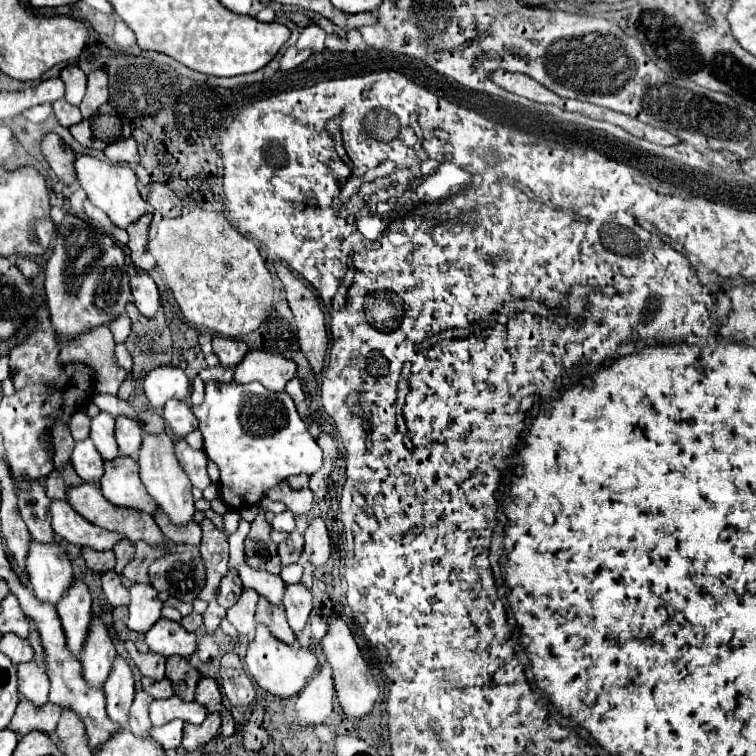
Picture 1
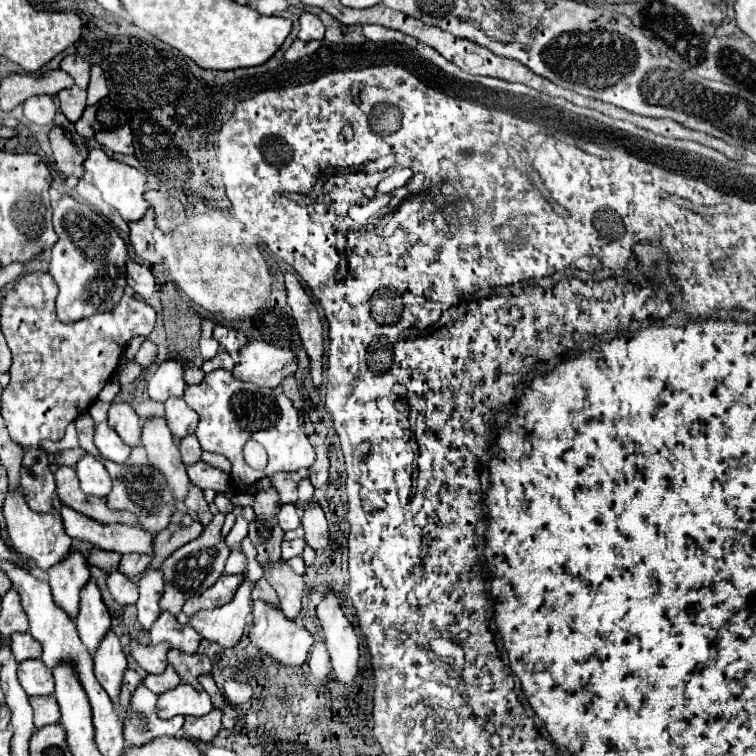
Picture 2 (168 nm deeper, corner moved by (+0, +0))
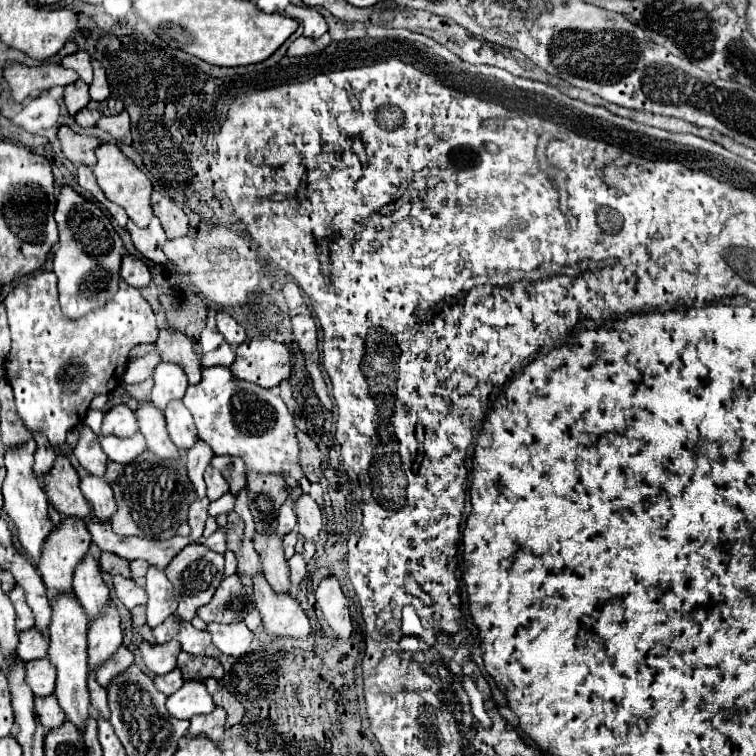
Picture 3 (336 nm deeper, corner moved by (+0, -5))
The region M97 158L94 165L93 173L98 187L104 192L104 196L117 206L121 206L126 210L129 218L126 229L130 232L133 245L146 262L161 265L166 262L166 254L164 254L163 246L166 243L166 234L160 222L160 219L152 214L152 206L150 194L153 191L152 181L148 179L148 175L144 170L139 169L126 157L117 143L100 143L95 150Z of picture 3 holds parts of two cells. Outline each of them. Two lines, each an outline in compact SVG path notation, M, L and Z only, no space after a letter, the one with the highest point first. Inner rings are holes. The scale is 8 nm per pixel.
M100 143L100 146L95 150L97 158L94 165L93 173L98 184L98 187L104 192L104 196L117 206L121 206L126 210L129 220L138 225L138 228L146 228L150 224L152 217L152 206L150 194L153 191L152 181L148 179L148 175L144 170L139 169L126 157L117 143Z
M152 217L150 224L146 228L138 228L132 220L128 220L125 227L130 232L133 245L146 262L161 265L166 262L163 246L166 243L166 234L157 217Z

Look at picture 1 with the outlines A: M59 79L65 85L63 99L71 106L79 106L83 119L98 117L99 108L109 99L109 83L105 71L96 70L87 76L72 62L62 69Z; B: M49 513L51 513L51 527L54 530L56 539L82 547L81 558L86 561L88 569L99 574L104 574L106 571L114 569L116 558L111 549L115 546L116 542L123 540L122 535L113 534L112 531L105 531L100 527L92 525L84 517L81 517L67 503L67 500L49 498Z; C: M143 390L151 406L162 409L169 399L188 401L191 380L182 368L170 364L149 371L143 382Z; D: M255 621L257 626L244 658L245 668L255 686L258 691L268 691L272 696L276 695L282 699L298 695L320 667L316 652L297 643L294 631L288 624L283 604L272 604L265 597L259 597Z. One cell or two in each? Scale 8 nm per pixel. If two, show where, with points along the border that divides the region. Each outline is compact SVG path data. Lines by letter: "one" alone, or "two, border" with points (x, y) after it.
A: two, border (87, 76), (86, 87), (79, 106)
B: two, border (82, 548), (96, 550), (110, 550)
C: one
D: two, border (257, 624), (263, 624), (274, 636), (288, 645), (297, 643)

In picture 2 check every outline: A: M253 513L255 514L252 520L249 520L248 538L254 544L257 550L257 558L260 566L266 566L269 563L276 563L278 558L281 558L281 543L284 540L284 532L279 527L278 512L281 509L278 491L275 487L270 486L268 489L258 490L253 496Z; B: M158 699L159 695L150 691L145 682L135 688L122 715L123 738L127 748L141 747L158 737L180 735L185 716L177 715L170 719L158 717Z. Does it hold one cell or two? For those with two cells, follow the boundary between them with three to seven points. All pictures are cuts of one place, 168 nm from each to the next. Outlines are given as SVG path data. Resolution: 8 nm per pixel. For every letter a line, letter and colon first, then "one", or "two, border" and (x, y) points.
A: one
B: one

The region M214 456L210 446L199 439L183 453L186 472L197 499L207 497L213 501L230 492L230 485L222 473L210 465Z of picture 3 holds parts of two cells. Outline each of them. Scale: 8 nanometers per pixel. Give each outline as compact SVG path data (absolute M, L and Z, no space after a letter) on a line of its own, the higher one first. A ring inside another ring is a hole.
M199 439L189 450L183 453L186 472L190 483L194 487L197 499L207 497L207 486L203 479L203 474L214 456L214 452L212 452L210 446Z
M211 465L207 466L203 479L207 486L207 498L210 501L217 500L226 492L230 492L230 485L228 485L227 480L217 468L213 468Z

